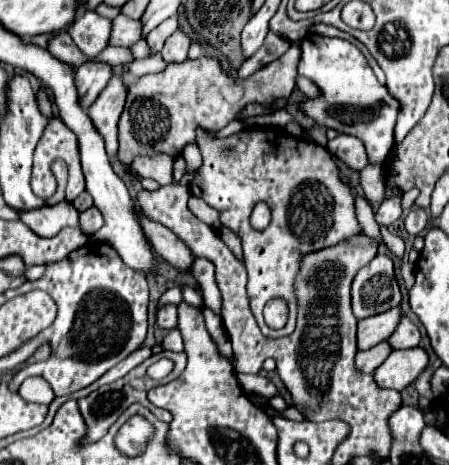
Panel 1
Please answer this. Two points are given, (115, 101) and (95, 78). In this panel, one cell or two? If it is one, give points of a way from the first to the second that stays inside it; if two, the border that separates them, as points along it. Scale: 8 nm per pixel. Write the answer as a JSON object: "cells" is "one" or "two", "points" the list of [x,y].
{"cells":"two","points":[[87,108],[92,105],[92,102],[99,96],[99,93],[105,89],[109,79],[111,79],[116,71]]}

